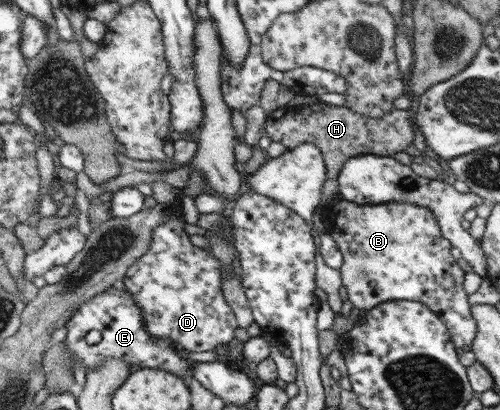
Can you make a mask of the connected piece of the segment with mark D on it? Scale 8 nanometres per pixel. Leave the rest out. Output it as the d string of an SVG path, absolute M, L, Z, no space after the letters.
M179 199L174 200L172 204L170 204L169 210L171 213L171 217L166 223L159 225L154 233L154 238L152 238L152 243L146 253L138 260L135 261L135 264L130 267L127 275L123 279L123 285L125 289L131 293L131 296L137 301L137 303L141 306L141 310L143 313L143 318L145 319L146 329L150 335L153 337L157 337L158 339L171 339L171 341L175 341L179 345L179 347L183 347L187 351L210 351L214 350L217 345L222 345L225 343L230 343L232 340L236 340L236 329L239 327L239 323L237 320L237 314L233 312L233 309L230 307L228 301L226 301L225 295L222 291L222 270L221 270L221 261L213 256L213 253L209 251L209 248L204 247L196 247L192 241L190 241L190 237L186 235L186 231L184 231L184 225L186 225L186 221L184 220L184 213L182 212L182 201Z

